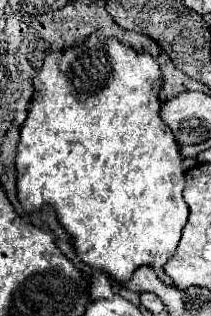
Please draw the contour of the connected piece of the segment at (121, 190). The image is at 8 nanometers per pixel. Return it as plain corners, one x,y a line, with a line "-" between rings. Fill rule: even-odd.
92,35
86,43
78,45
76,49
68,49
64,53
50,53
44,59
42,69
34,77
34,95
32,95
32,105
28,111
28,117
20,129
20,139
16,145
16,187
18,187
18,199
22,209
30,215
40,211
44,205
50,205
56,211
58,223
64,227
64,231
72,239
74,255
76,255
76,265
78,267
88,267
86,279
92,279
92,273
104,273
110,283
126,283
132,273
138,267
162,267
168,257
172,259
180,237
182,229
188,219
188,205
182,199
182,189
184,189
184,169
182,169
182,155
178,153
178,145
172,137
172,131
168,125
160,119
160,99
158,99
158,89
162,83
162,73
156,63
156,59
148,53
136,53
130,47
122,45
116,39
104,41
98,35

